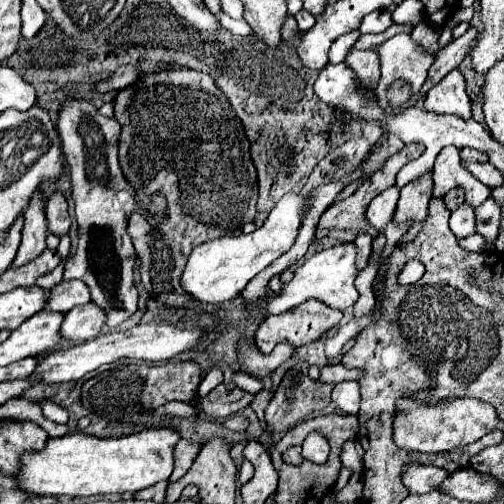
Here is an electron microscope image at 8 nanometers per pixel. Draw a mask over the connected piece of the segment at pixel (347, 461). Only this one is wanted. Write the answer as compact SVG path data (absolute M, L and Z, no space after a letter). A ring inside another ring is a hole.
M346 441L346 447L342 451L342 465L346 469L350 469L354 475L362 473L364 451L362 451L362 445L358 441Z

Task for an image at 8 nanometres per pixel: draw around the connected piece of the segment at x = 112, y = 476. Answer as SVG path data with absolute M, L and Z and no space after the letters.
M146 429L142 433L121 437L92 437L74 433L68 437L48 439L46 449L26 453L16 477L18 487L34 495L68 495L88 497L98 493L134 493L166 481L174 471L174 447L180 433L174 429Z

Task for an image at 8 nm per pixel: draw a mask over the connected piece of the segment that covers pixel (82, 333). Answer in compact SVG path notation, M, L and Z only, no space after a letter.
M90 301L82 307L74 307L72 311L68 311L60 331L64 339L70 339L74 343L86 343L100 335L106 319L106 311Z

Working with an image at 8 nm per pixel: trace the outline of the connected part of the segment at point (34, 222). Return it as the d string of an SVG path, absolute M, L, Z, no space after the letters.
M42 191L34 195L30 207L24 215L24 229L22 229L22 243L14 259L14 267L28 265L46 249L46 217L44 217L44 201Z

